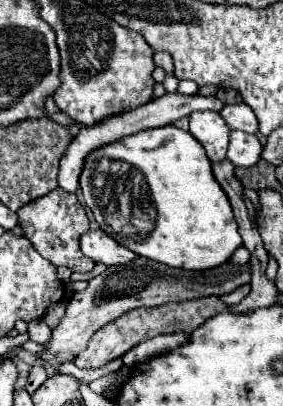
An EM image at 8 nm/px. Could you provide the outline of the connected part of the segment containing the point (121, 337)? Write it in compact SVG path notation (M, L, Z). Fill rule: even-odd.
M204 297L204 299L192 299L184 303L166 303L160 307L140 307L124 313L120 319L104 325L100 331L96 331L90 339L90 345L78 355L76 365L78 367L104 367L108 361L122 357L126 351L130 351L136 343L144 339L152 339L156 335L166 335L166 333L192 333L196 327L200 327L206 319L226 311L228 305L220 301L218 297Z

